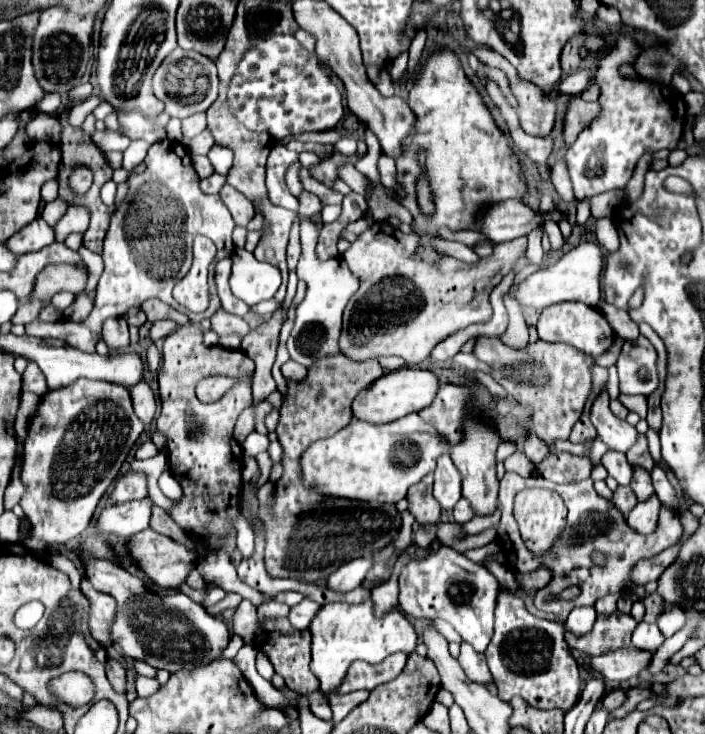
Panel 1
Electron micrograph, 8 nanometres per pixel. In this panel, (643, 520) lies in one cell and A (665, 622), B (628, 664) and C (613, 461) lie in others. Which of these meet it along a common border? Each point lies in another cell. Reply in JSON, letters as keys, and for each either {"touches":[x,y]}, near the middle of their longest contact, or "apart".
{"A":"apart","B":"apart","C":"apart"}

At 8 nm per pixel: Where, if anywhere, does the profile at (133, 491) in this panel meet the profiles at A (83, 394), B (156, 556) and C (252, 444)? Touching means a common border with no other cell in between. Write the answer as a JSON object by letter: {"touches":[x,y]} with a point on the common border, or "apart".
{"A":{"touches":[112,484]},"B":"apart","C":"apart"}

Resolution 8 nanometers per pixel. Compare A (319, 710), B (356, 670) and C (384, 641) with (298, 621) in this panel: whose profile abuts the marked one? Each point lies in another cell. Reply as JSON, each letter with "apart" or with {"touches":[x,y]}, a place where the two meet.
{"A":"apart","B":"apart","C":{"touches":[314,617]}}

